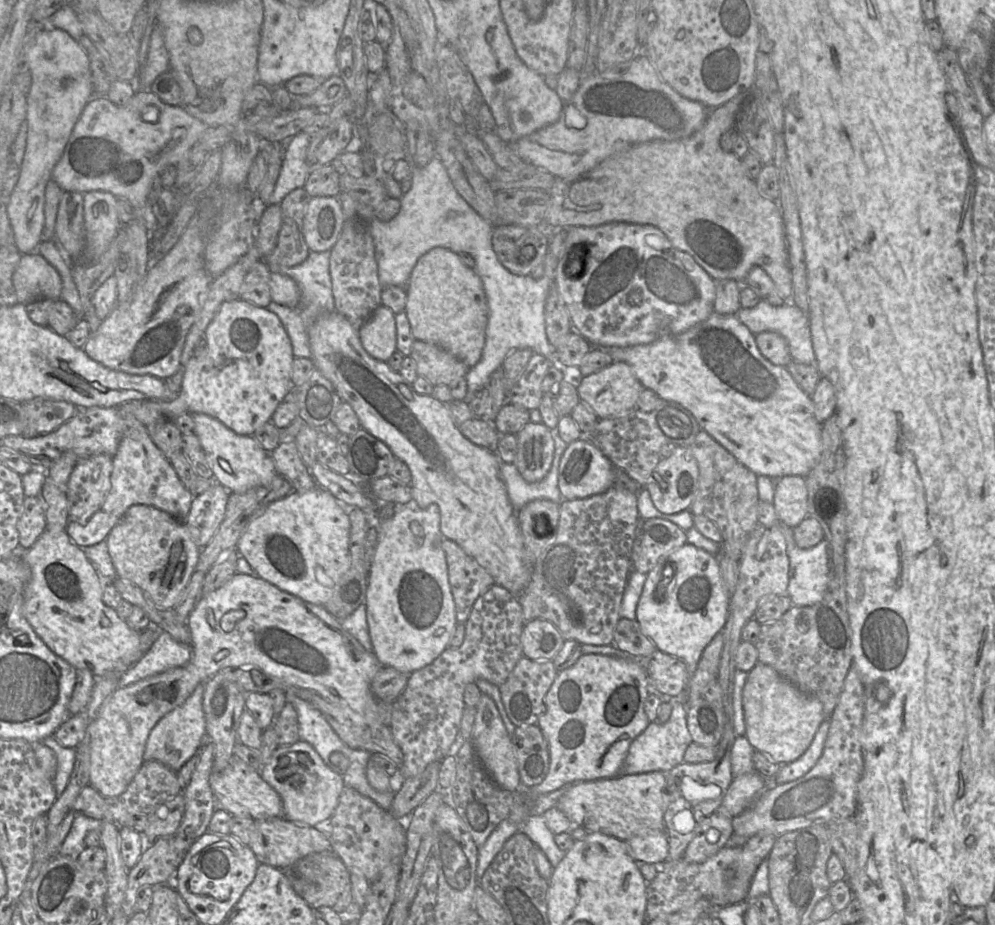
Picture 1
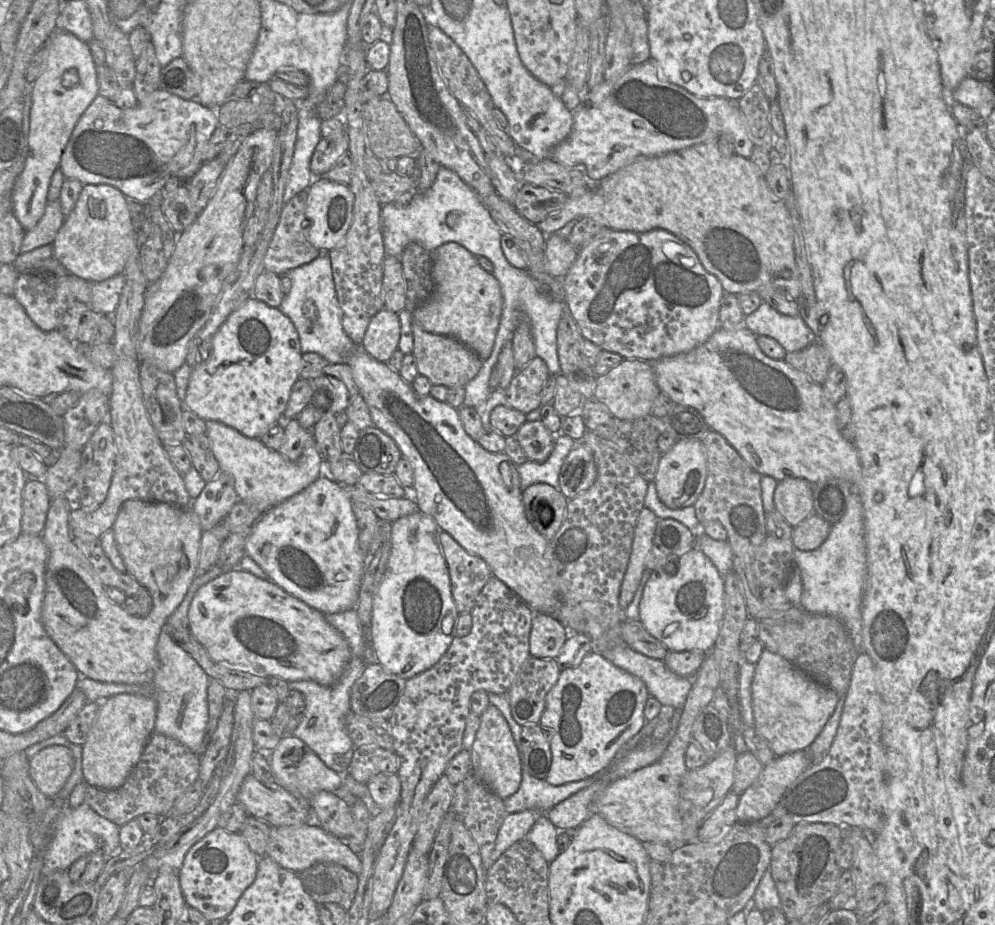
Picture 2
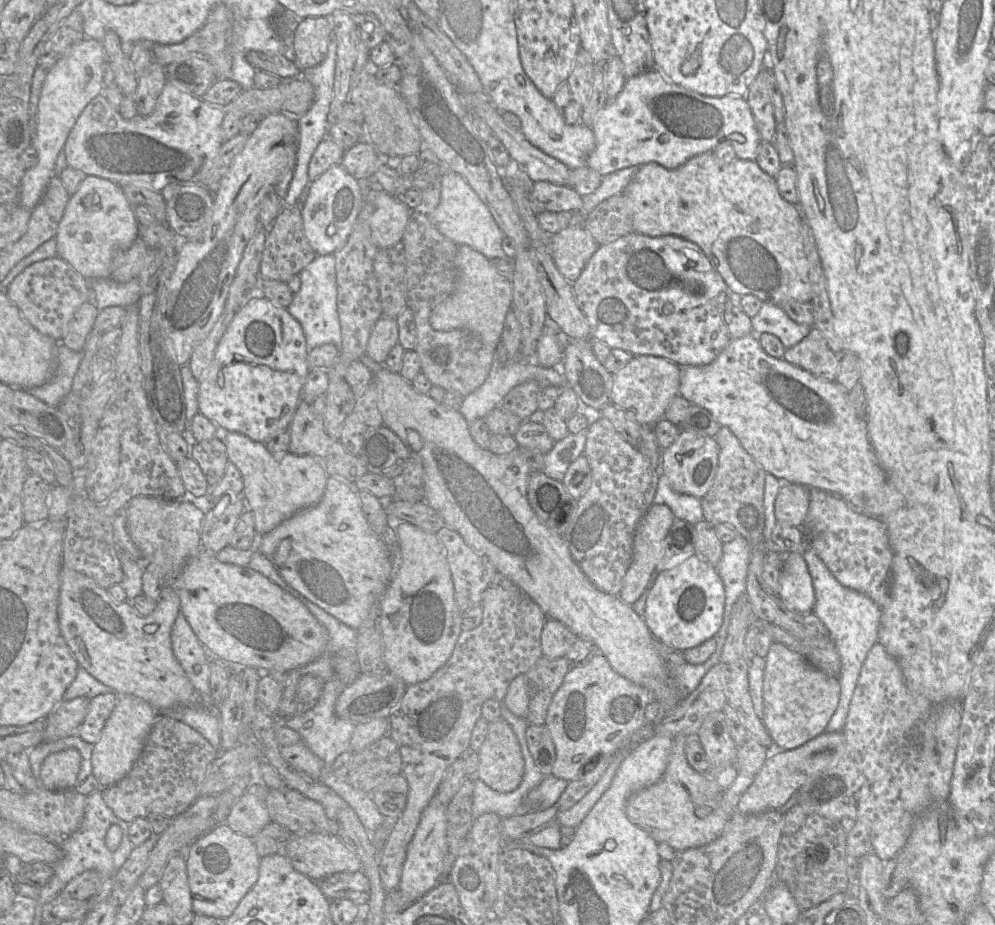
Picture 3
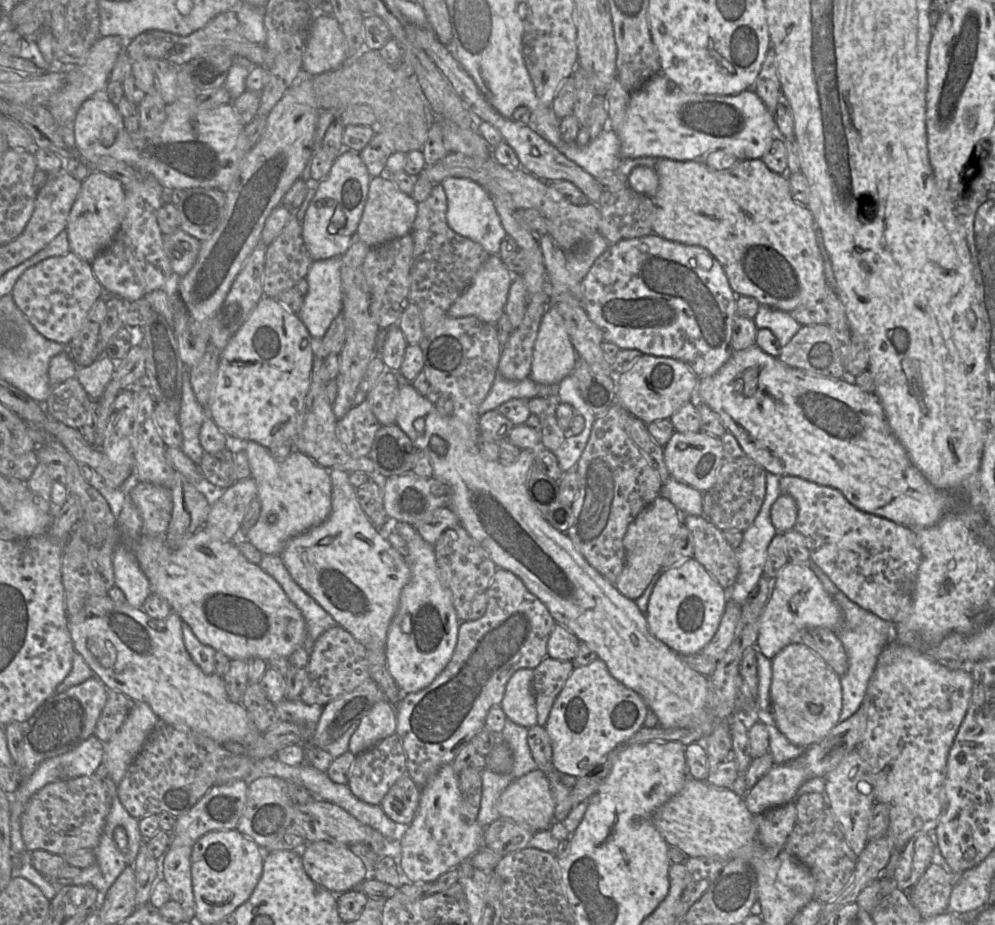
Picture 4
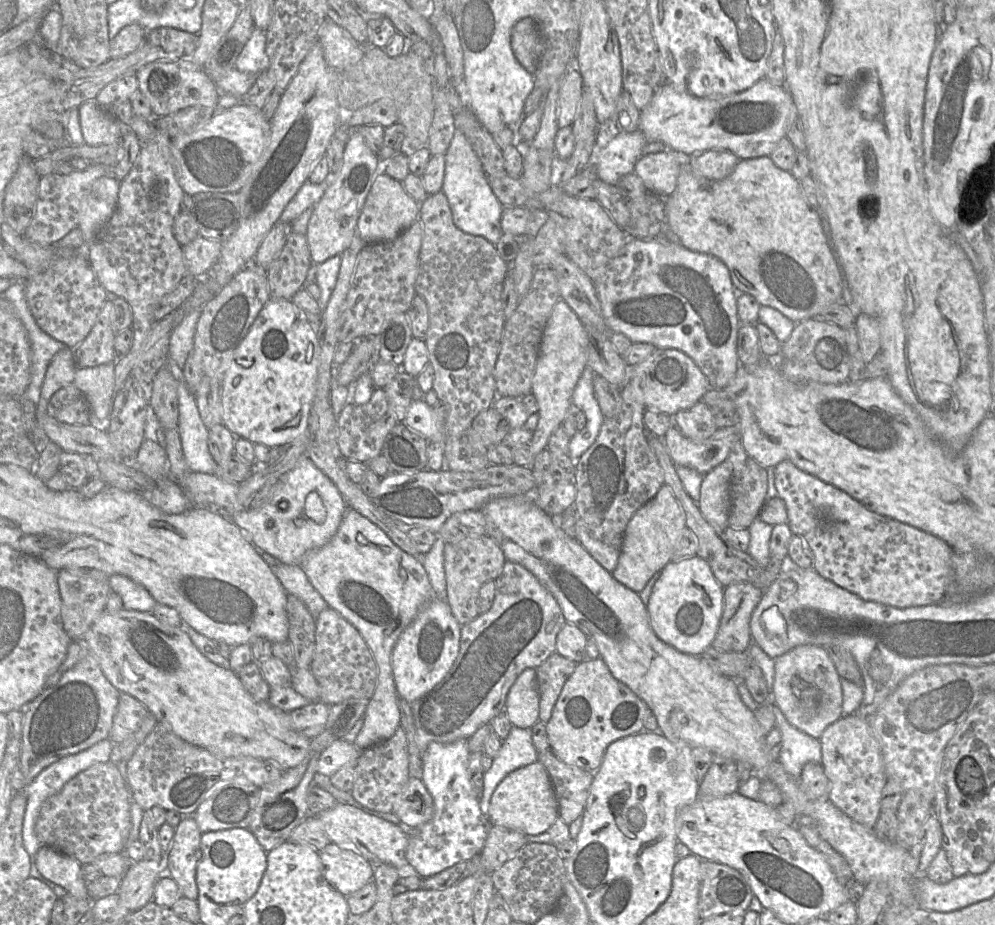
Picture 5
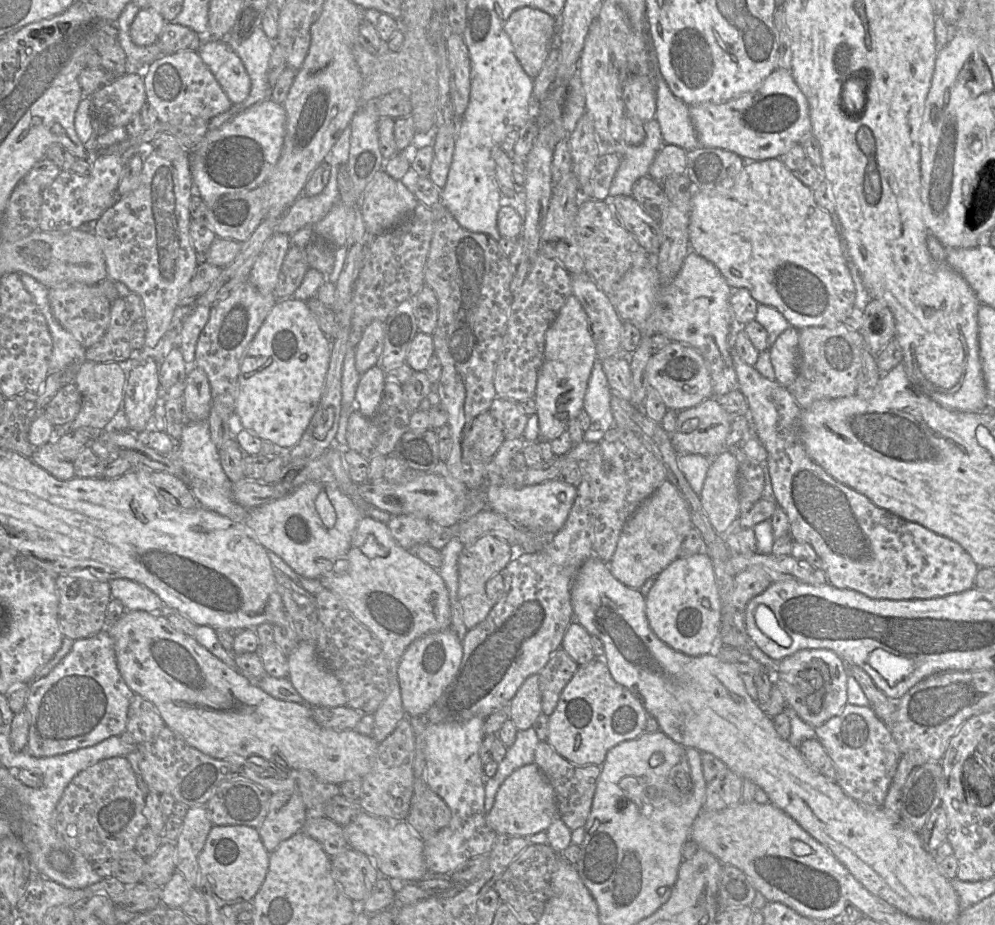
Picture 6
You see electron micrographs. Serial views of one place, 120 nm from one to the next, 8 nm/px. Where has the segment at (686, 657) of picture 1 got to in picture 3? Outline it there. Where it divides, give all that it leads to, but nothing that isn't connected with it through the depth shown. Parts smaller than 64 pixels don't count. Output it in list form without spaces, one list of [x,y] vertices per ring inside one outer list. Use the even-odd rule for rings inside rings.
[[[693,554],[673,569],[659,573],[646,600],[644,621],[658,641],[685,651],[715,637],[723,622],[724,607],[725,589],[716,567]]]

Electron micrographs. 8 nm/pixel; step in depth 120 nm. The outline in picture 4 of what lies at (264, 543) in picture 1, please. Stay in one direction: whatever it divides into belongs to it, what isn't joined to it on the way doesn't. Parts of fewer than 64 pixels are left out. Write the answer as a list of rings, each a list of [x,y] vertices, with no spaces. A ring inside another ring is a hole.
[[[328,470],[332,484],[332,509],[321,524],[289,540],[280,554],[293,580],[310,595],[338,625],[347,630],[366,649],[385,649],[389,626],[395,616],[400,595],[409,582],[411,572],[402,555],[392,547],[362,510],[356,488],[350,483],[349,472]]]

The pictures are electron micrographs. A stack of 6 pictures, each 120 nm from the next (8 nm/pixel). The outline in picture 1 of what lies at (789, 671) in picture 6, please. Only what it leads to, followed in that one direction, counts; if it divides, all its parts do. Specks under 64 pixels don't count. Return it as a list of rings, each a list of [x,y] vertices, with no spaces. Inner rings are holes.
[[[758,662],[749,672],[743,693],[745,736],[755,750],[766,754],[777,764],[787,764],[799,758],[811,744],[820,724],[826,719],[822,703],[801,691],[767,664]]]

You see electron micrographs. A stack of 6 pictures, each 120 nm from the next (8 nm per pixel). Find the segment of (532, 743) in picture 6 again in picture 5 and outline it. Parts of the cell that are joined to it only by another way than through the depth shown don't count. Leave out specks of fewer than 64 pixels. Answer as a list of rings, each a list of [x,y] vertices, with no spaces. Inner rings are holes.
[[[512,726],[502,741],[492,765],[483,775],[483,791],[479,800],[481,812],[488,817],[490,800],[498,784],[511,772],[538,760],[529,728]]]

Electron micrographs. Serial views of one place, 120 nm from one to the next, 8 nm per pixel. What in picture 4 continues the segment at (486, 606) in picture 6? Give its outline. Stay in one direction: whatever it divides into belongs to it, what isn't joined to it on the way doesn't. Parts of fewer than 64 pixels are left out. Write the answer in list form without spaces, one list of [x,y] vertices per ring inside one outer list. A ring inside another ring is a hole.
[[[461,525],[444,531],[436,541],[434,549],[440,577],[451,592],[457,618],[461,622],[467,621],[472,601],[488,589],[497,566],[491,560],[489,553]]]

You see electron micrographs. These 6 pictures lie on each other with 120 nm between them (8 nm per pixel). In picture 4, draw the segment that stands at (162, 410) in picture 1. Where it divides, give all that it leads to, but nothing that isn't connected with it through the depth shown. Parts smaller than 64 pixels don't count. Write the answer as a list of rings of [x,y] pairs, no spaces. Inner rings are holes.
[[[264,295],[247,321],[220,353],[208,415],[226,436],[255,441],[266,448],[294,442],[311,384],[313,337],[298,313]]]

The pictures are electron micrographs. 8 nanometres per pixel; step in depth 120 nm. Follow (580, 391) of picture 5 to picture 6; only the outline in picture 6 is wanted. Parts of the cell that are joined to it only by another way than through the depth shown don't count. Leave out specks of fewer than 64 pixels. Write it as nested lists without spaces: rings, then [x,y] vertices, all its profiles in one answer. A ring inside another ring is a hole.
[[[596,357],[584,395],[583,409],[590,419],[590,426],[591,423],[599,423],[599,429],[603,433],[615,426],[610,407],[611,397],[612,392],[602,368],[602,361]]]

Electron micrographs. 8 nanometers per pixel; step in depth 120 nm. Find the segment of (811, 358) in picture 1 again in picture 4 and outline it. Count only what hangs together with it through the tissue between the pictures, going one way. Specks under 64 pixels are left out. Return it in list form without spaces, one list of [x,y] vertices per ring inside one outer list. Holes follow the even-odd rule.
[[[760,305],[754,319],[757,329],[768,329],[776,337],[781,347],[789,343],[802,325],[789,313]]]

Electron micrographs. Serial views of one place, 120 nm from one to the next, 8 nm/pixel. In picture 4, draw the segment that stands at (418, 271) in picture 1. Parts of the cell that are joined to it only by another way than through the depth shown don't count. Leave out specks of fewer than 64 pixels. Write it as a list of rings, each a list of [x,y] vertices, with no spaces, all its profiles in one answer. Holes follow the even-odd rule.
[[[489,255],[475,273],[469,287],[447,311],[452,318],[475,316],[497,324],[504,313],[513,275],[498,255]]]

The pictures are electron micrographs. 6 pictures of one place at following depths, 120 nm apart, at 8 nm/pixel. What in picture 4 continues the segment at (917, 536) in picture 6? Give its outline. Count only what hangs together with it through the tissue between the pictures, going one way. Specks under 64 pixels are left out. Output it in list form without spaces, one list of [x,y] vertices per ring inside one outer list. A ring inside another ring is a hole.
[[[779,476],[780,493],[790,495],[797,504],[794,530],[803,537],[810,561],[817,565],[844,593],[861,608],[890,623],[904,620],[911,611],[914,588],[922,554],[914,529],[853,506],[836,488],[819,485],[796,476]]]

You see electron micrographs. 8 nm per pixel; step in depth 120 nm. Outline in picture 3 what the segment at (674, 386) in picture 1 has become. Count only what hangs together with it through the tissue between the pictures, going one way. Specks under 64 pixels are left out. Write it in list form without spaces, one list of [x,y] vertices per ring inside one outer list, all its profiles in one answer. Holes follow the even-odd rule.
[[[749,334],[737,339],[730,339],[727,346],[719,353],[713,362],[704,366],[682,366],[680,375],[679,395],[688,400],[692,405],[706,409],[721,426],[728,428],[738,439],[742,448],[766,472],[774,475],[779,480],[804,485],[808,488],[818,488],[838,495],[846,500],[857,511],[877,517],[886,518],[904,506],[903,495],[889,482],[885,472],[879,465],[872,448],[867,431],[865,418],[860,417],[849,401],[850,390],[836,381],[823,380],[810,372],[788,363],[783,358],[768,355],[758,341],[758,335]]]

